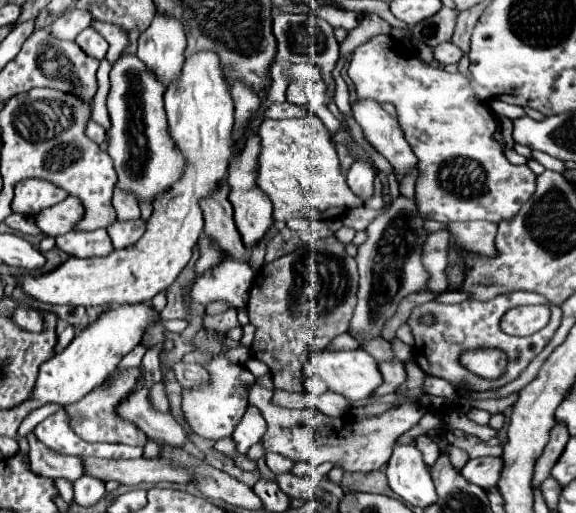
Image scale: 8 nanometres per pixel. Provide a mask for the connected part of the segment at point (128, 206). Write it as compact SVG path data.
M115 191L113 207L115 207L119 219L139 219L141 217L139 207L133 201L133 195L127 195L125 191Z

